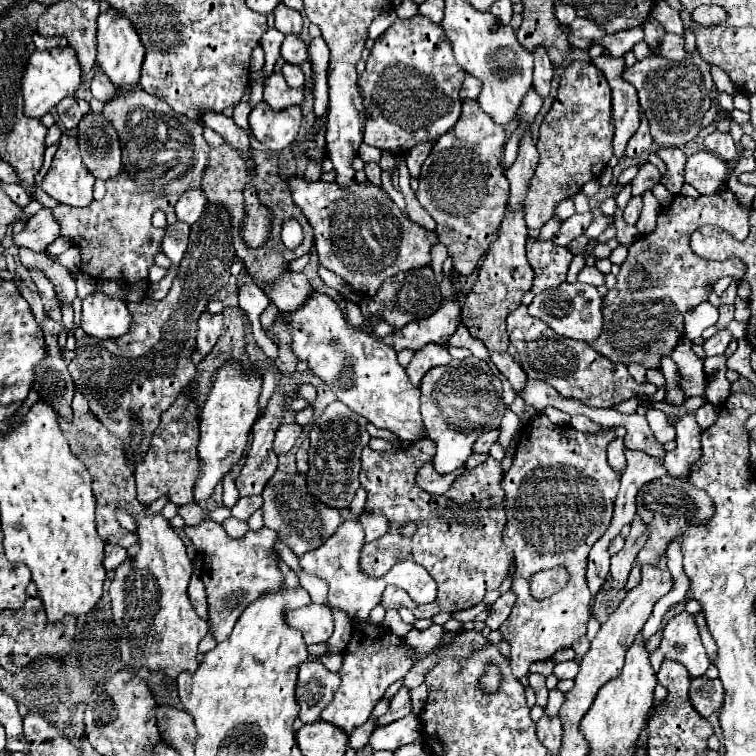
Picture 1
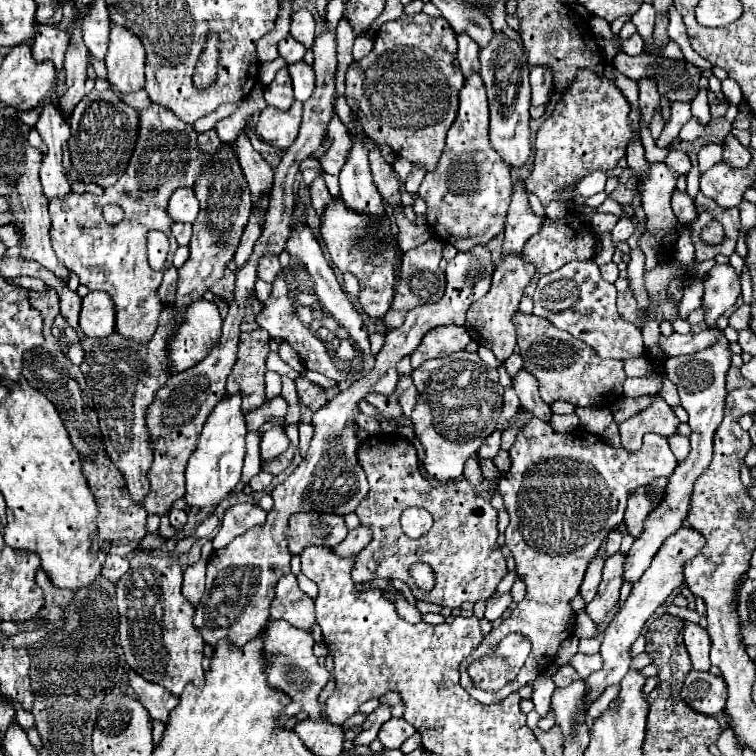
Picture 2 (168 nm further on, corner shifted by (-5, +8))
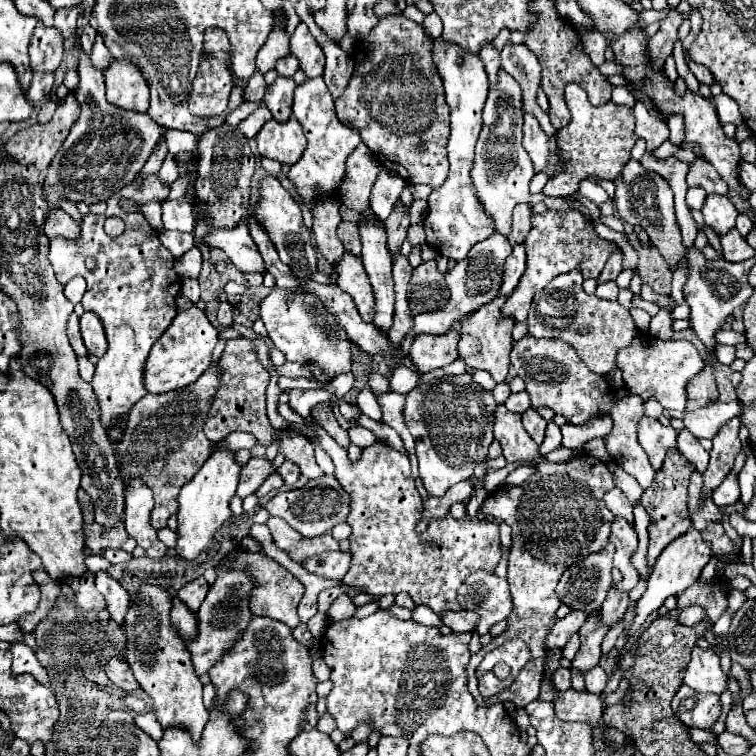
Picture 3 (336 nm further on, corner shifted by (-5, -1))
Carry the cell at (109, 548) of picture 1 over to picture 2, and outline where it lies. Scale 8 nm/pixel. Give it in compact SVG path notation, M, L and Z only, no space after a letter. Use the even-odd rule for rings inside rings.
M106 554L102 576L106 576L110 582L118 582L120 576L124 576L130 568L130 562L118 554Z

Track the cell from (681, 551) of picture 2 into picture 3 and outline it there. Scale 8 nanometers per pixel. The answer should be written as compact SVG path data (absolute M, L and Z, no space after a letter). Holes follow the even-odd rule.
M690 529L688 533L684 533L682 537L674 539L662 553L660 557L656 559L654 567L652 567L652 573L650 573L650 579L648 579L648 589L646 593L638 599L636 603L636 617L634 617L634 623L630 627L630 635L634 635L640 625L646 621L646 617L652 613L652 611L658 611L658 607L670 597L678 597L684 589L688 589L702 573L704 565L712 559L712 545L708 541L702 539L702 533L700 531L694 531Z

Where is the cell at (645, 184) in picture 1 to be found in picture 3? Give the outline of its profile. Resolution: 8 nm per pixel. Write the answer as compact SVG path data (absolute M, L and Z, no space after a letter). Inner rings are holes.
M614 87L612 89L612 101L616 105L628 105L628 107L634 107L634 97L630 95L630 91L626 87Z

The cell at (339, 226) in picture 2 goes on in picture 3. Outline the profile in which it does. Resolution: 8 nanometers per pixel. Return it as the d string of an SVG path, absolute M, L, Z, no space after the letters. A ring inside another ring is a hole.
M344 253L336 271L338 271L338 287L342 287L342 291L352 297L360 317L366 323L372 323L374 293L370 289L370 281L366 277L366 271L362 269L362 261L350 253Z

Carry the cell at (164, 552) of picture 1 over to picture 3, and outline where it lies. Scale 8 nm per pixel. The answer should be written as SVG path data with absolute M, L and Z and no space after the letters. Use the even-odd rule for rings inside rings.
M142 585L140 593L136 597L136 601L130 605L128 613L126 613L126 637L128 637L128 665L134 671L136 681L140 683L140 687L152 697L154 703L154 711L158 721L162 723L164 729L168 727L180 727L184 731L188 731L192 735L192 741L198 745L204 725L208 721L208 711L202 705L202 683L198 677L194 677L194 669L192 669L192 661L190 661L190 653L186 649L186 645L182 645L182 641L178 641L178 633L174 633L170 629L170 595L156 585Z

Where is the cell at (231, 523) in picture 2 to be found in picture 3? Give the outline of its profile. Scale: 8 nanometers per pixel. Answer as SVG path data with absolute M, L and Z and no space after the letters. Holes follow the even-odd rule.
M342 551L322 553L322 557L312 557L304 565L306 571L324 579L334 579L334 581L342 581L348 567L350 567L350 553L342 553Z

